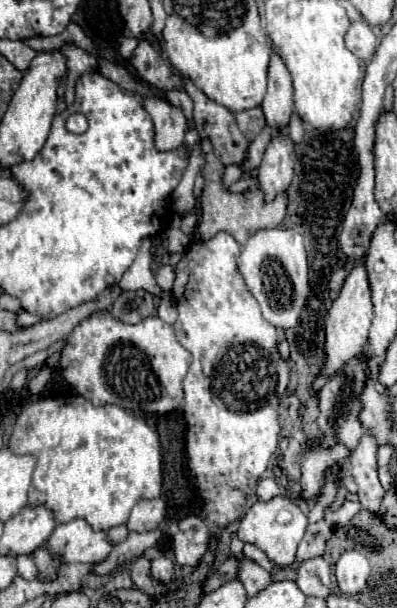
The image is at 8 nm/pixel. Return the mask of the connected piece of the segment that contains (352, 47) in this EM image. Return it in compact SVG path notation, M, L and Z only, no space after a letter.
M355 21L349 25L347 33L345 33L345 45L351 53L355 53L359 59L369 61L375 53L375 45L377 45L377 37L371 31L371 27L365 21Z

